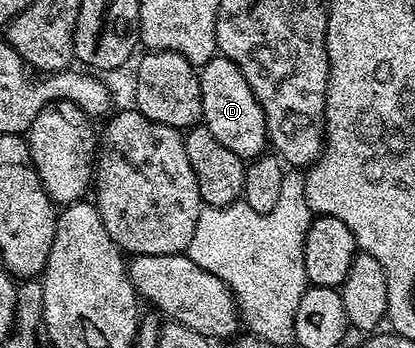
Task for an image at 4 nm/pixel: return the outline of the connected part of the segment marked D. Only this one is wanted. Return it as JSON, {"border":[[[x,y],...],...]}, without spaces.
{"border":[[[214,56],[206,66],[200,67],[199,73],[203,96],[203,125],[209,129],[211,136],[215,136],[215,140],[219,140],[219,144],[223,144],[223,148],[231,148],[231,152],[235,152],[240,158],[260,158],[267,150],[265,117],[243,72],[239,72],[239,68],[231,60]]]}

